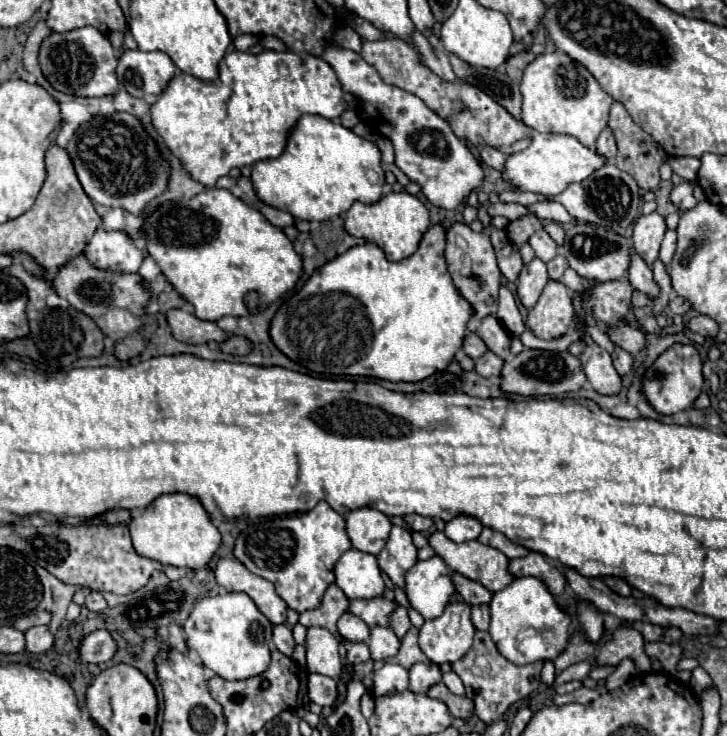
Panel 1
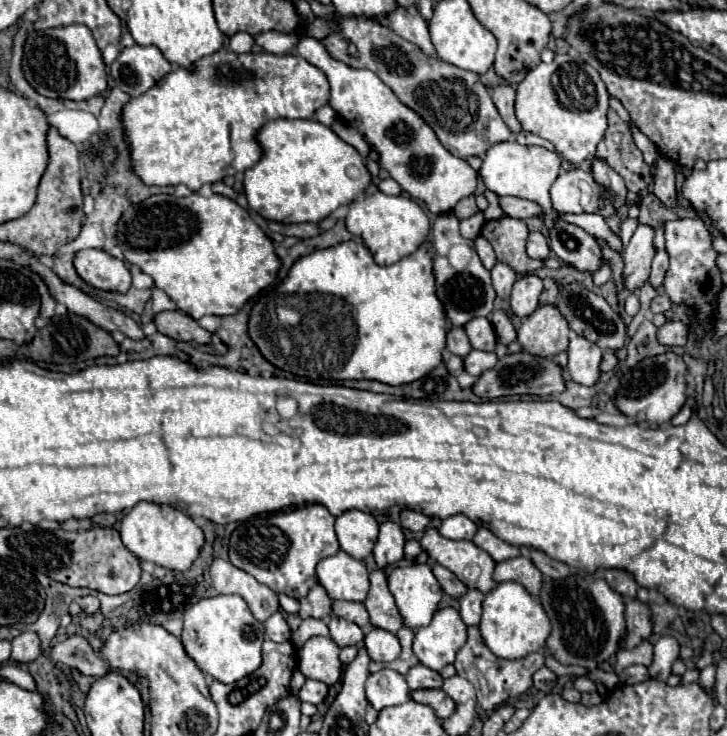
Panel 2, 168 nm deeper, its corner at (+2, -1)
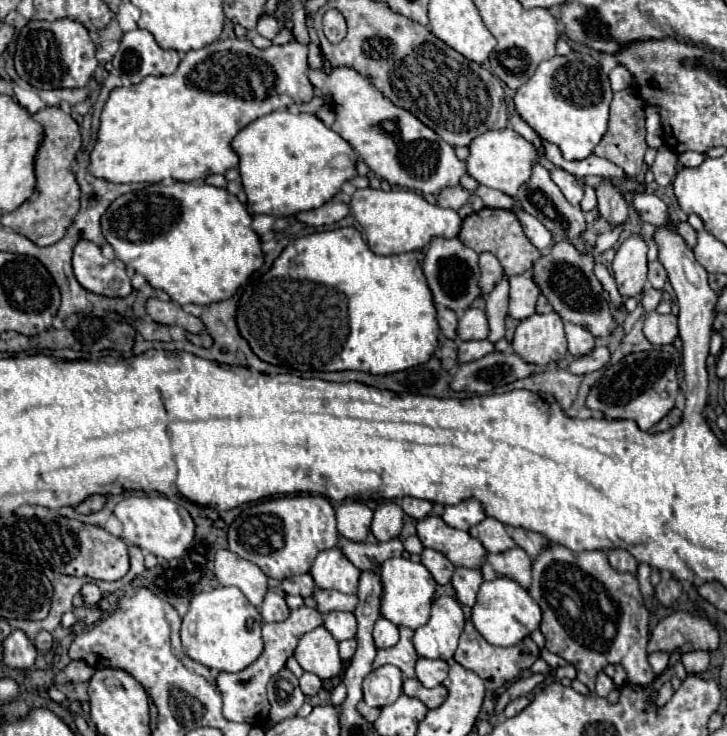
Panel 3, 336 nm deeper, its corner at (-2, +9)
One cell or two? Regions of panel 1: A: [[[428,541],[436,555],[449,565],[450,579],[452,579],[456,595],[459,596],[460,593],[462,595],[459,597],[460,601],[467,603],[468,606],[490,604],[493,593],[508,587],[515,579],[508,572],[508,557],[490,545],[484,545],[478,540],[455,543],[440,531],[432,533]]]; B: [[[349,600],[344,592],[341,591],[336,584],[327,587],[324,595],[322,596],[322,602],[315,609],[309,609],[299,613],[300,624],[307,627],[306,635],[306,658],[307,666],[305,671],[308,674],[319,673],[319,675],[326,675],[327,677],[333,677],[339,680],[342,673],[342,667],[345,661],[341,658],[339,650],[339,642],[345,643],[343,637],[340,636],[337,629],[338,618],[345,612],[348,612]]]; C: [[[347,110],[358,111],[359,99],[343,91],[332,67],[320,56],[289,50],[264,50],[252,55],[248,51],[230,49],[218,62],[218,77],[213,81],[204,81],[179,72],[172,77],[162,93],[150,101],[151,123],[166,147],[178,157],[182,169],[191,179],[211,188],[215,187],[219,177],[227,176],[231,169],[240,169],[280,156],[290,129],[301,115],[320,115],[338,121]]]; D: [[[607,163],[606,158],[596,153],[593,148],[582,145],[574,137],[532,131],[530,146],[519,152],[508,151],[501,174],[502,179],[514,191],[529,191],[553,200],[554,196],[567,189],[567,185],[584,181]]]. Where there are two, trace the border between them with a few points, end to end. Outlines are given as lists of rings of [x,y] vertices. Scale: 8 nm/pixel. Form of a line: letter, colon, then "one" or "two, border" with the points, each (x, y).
A: two, border (451, 570), (455, 570), (479, 582), (492, 594)
B: two, border (307, 628), (315, 625), (323, 626), (339, 641)
C: one
D: one

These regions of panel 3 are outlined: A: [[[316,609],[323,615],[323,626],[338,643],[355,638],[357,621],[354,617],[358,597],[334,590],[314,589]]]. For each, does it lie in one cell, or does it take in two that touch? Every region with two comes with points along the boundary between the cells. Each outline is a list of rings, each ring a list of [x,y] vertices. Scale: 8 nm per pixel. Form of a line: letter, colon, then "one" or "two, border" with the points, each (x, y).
A: two, border (352, 612), (333, 610), (323, 615)

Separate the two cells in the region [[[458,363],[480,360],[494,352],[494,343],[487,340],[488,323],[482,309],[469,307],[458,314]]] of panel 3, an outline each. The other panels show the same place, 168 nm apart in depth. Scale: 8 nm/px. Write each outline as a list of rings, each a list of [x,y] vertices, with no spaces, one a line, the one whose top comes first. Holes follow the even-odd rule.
[[[469,307],[458,315],[458,342],[487,339],[489,329],[486,313],[482,309]]]
[[[484,340],[459,341],[458,342],[458,363],[469,363],[480,360],[494,352],[494,343]]]

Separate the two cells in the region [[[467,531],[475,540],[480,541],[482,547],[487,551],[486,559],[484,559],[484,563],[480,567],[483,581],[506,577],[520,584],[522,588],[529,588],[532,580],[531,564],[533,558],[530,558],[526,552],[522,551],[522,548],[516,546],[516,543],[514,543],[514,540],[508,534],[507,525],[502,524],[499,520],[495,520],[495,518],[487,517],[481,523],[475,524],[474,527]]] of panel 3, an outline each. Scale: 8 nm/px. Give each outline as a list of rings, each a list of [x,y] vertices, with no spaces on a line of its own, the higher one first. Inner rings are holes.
[[[487,517],[467,531],[475,540],[482,543],[482,547],[489,554],[506,552],[506,550],[516,546],[516,543],[508,534],[507,525],[502,524],[499,520],[495,520],[495,518]]]
[[[514,546],[506,552],[498,554],[486,554],[486,559],[480,567],[482,579],[495,580],[495,578],[506,577],[520,584],[522,588],[529,588],[531,576],[532,559],[519,546]]]

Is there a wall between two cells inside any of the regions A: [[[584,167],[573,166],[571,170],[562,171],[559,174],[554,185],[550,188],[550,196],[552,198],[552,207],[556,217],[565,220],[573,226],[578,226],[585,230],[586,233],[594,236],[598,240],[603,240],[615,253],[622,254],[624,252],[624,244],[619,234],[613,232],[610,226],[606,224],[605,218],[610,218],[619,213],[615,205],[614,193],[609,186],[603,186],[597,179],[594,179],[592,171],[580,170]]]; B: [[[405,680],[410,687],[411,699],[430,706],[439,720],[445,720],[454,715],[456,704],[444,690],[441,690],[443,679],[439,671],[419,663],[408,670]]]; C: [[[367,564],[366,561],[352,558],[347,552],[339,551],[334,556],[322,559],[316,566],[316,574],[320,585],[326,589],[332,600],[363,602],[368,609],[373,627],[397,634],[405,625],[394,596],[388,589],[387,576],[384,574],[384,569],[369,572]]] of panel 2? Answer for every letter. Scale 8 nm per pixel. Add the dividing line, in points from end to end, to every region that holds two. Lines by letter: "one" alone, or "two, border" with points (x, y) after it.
A: two, border (556, 211), (599, 213), (604, 218)
B: two, border (440, 689), (419, 688), (410, 691)
C: two, border (369, 572), (369, 589), (363, 602)

